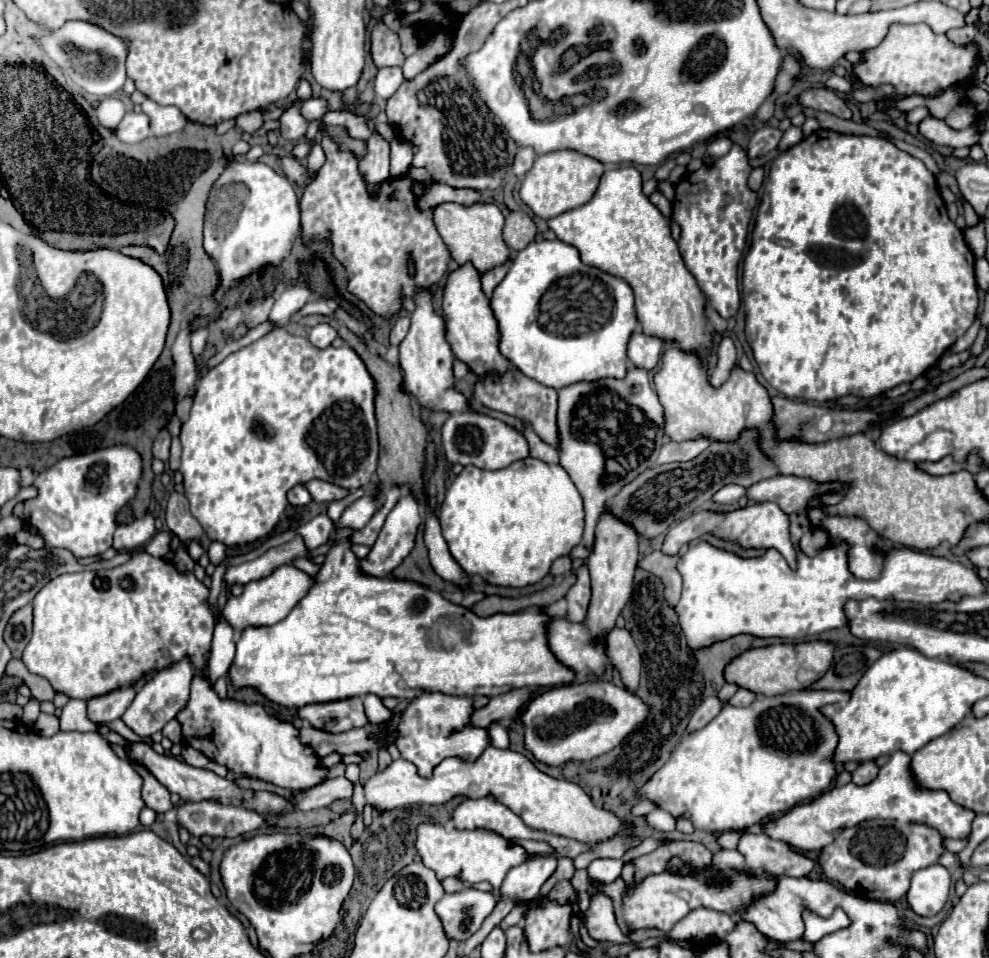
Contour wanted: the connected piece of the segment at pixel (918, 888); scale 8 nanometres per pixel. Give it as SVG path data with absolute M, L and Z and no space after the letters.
M941 864L923 868L913 874L907 892L909 908L919 916L935 916L947 902L951 888L951 874Z

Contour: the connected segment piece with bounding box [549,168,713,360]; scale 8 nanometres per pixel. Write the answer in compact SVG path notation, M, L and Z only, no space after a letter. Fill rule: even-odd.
M617 168L605 172L595 196L587 204L551 218L549 228L561 242L567 242L579 250L583 264L597 266L599 270L629 282L635 292L637 318L641 330L647 332L647 336L659 336L665 342L675 342L679 348L683 348L683 352L695 352L701 360L707 360L713 348L713 334L707 332L707 298L699 288L697 278L687 270L677 242L671 238L669 220L661 216L661 212L649 202L647 196L643 196L641 174L635 168Z

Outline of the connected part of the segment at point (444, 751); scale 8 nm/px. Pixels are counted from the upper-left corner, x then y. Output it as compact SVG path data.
M421 694L405 710L399 722L399 738L395 744L401 750L401 758L413 762L421 776L431 776L433 766L437 766L447 756L461 756L465 760L477 758L487 746L487 730L469 728L469 716L473 712L473 700L467 696L447 696L447 694Z

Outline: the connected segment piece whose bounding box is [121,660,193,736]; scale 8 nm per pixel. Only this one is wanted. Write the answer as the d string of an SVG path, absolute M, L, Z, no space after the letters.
M181 660L181 662L173 664L169 670L159 672L159 674L153 676L143 688L137 690L135 700L131 702L131 706L127 708L127 712L121 716L121 720L123 720L137 736L151 736L151 734L159 732L159 730L161 730L169 720L173 720L175 714L187 704L191 678L193 678L193 670L191 670L191 662L189 662L189 660Z

